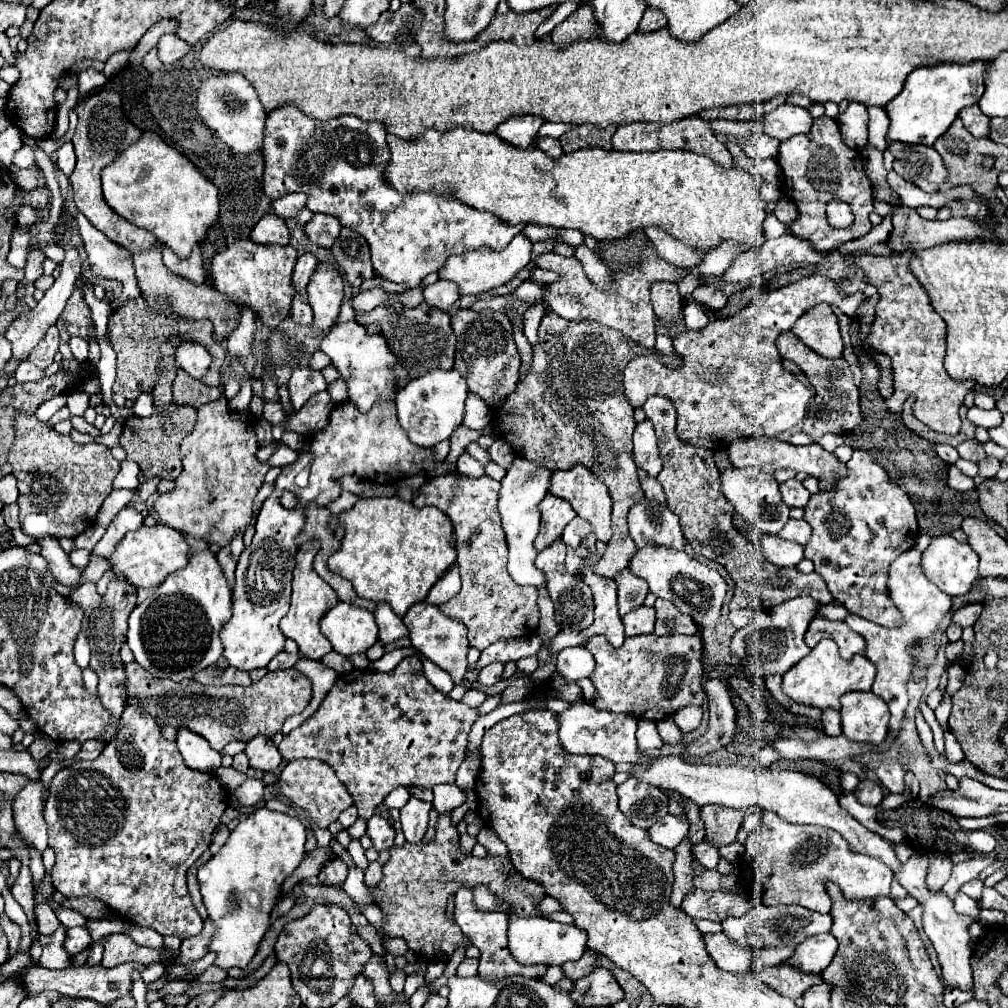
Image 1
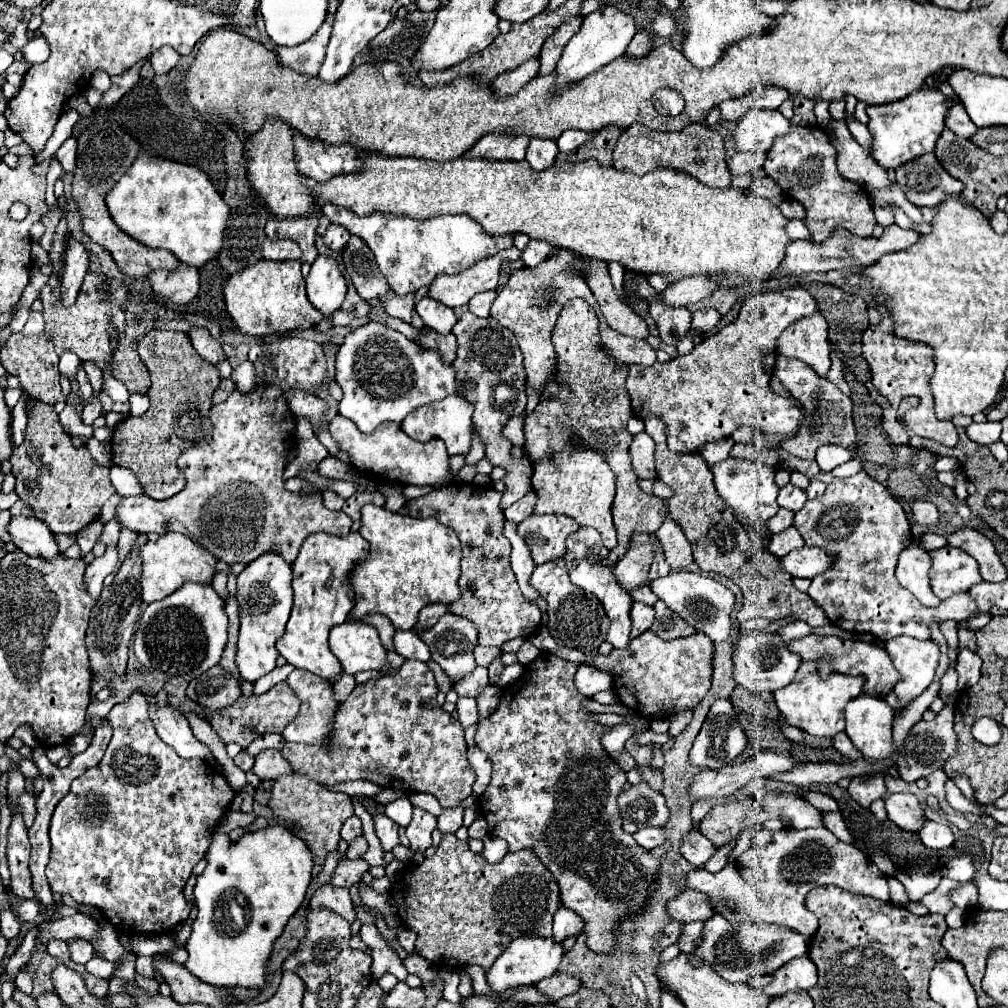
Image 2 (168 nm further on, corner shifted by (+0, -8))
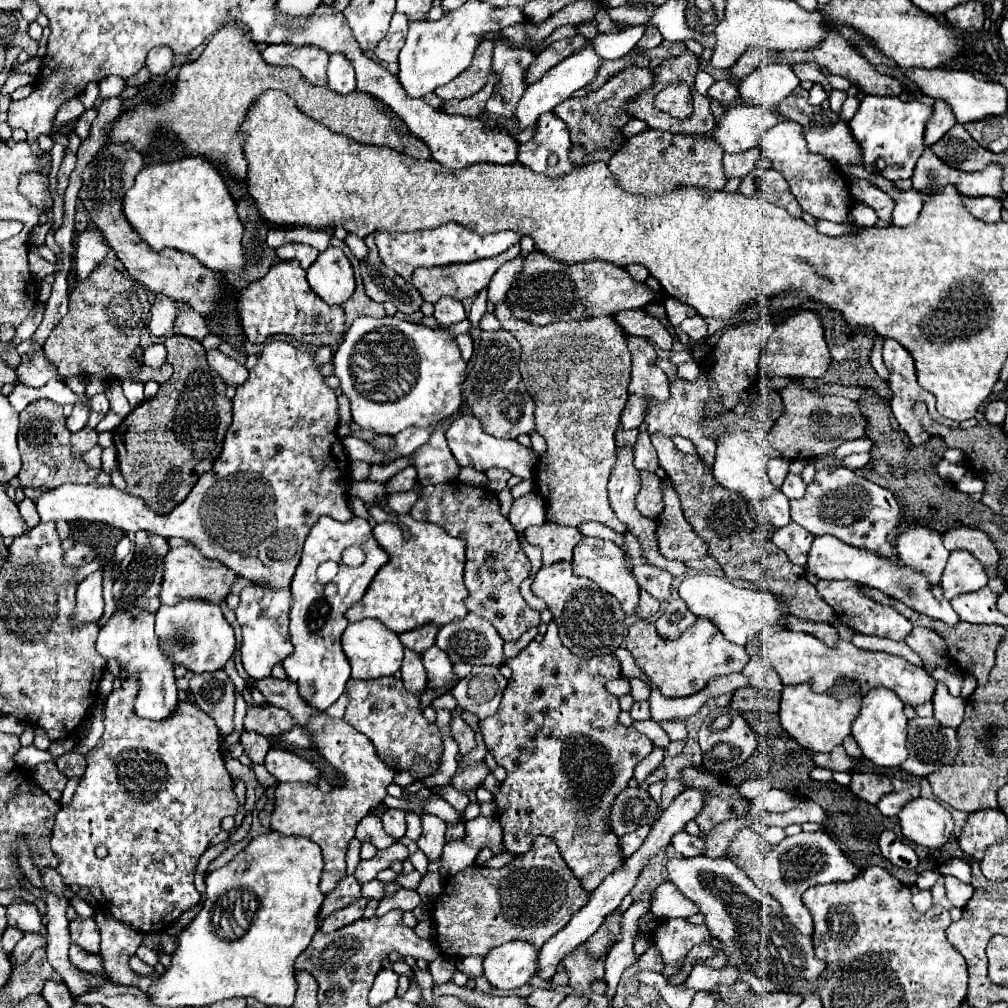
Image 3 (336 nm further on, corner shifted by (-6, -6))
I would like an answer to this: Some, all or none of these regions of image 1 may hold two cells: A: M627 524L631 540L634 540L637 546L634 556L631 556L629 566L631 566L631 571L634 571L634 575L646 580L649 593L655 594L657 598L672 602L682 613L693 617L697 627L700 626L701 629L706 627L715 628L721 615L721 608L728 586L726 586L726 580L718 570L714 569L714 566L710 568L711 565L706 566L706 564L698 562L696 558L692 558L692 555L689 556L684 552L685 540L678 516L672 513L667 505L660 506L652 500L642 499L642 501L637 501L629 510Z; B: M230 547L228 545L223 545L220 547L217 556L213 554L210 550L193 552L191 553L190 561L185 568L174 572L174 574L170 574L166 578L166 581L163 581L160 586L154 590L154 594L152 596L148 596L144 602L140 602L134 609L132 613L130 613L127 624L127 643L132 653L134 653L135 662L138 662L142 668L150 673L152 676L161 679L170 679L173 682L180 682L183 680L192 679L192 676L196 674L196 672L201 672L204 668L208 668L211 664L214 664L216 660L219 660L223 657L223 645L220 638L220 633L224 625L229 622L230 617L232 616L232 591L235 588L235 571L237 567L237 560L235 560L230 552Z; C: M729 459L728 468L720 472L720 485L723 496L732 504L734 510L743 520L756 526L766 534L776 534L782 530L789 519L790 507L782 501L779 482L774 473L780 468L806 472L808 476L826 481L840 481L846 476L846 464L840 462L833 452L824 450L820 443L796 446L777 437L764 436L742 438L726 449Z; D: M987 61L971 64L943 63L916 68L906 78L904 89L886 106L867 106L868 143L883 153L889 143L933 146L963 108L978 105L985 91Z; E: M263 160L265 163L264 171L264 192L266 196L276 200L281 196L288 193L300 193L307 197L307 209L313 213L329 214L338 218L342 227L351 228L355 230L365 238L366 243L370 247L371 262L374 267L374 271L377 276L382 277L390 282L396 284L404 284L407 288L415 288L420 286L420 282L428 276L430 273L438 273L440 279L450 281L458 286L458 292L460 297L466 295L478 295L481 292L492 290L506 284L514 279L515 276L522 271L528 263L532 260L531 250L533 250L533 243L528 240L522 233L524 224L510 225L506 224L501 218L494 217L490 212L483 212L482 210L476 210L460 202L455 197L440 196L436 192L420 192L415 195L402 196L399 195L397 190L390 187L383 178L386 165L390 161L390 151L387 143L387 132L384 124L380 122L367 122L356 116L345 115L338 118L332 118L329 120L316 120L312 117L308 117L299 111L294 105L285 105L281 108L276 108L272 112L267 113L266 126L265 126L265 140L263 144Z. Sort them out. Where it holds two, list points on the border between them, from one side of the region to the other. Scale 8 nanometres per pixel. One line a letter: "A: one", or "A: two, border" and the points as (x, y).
A: two, border (637, 549), (647, 544), (656, 544), (683, 551)
B: two, border (217, 556), (217, 562), (231, 591)
C: two, border (730, 465), (736, 467), (756, 466), (773, 473)
D: two, border (883, 107), (884, 113), (888, 118), (887, 131), (884, 137), (887, 144)
E: two, border (521, 233), (518, 233), (500, 250), (481, 246), (453, 254), (438, 272)

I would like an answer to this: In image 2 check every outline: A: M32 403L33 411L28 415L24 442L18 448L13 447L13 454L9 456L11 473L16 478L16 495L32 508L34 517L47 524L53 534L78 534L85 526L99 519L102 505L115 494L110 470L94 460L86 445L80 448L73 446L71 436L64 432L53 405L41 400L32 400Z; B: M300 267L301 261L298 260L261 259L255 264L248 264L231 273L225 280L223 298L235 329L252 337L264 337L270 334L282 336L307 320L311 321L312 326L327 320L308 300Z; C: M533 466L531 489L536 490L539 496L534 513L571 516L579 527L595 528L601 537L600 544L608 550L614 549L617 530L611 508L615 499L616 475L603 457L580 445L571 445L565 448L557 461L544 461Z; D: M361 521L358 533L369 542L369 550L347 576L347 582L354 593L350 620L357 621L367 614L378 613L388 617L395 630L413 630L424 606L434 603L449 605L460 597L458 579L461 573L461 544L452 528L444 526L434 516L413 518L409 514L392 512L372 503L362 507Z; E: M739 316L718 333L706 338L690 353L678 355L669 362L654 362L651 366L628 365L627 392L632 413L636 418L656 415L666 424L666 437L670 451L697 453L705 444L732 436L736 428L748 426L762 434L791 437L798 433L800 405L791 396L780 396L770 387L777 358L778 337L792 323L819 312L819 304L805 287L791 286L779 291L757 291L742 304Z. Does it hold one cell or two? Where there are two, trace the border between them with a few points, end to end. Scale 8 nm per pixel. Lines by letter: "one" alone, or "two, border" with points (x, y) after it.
A: one
B: one
C: one
D: one
E: one

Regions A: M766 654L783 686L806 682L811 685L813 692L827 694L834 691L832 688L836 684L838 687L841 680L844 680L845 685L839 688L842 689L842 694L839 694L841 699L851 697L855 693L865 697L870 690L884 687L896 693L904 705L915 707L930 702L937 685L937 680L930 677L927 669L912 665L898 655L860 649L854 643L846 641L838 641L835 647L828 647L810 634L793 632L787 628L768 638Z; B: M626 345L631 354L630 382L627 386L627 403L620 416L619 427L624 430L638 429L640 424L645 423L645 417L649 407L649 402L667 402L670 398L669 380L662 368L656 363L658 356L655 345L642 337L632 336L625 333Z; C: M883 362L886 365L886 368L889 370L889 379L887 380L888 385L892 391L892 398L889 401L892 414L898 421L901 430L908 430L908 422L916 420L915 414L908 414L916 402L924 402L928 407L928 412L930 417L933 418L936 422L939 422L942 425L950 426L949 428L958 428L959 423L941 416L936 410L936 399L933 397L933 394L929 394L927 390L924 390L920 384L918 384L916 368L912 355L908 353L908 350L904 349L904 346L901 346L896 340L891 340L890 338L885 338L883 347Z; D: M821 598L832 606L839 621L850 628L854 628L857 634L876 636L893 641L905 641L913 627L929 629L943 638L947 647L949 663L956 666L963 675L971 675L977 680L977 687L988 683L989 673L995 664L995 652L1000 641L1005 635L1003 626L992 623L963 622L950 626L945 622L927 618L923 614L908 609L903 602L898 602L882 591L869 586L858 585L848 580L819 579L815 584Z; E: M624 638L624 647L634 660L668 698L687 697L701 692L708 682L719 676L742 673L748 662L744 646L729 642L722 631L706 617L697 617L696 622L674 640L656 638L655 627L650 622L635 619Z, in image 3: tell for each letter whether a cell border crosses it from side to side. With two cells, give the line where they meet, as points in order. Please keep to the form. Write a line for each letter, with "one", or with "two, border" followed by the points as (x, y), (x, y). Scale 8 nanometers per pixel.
A: one
B: one
C: one
D: two, border (861, 585), (859, 590), (865, 596), (873, 601), (889, 605), (913, 626)
E: one

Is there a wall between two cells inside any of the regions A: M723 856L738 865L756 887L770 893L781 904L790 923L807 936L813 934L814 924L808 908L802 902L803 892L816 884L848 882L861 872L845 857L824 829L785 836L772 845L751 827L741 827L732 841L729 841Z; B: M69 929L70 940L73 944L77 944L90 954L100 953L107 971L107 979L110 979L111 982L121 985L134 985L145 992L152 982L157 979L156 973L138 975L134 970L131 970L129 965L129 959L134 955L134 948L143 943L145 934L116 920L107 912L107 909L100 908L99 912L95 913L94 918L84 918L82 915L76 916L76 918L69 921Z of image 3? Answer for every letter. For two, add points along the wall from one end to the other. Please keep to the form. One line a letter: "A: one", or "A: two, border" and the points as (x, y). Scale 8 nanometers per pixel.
A: one
B: two, border (94, 918), (100, 935), (99, 952)

